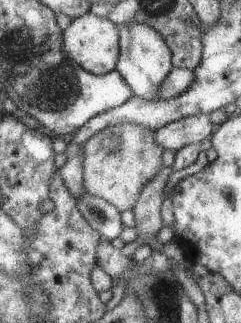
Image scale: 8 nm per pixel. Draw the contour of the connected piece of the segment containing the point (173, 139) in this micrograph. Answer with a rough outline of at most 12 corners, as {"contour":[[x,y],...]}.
{"contour":[[191,115],[155,129],[161,148],[200,143],[214,130],[208,115]]}

